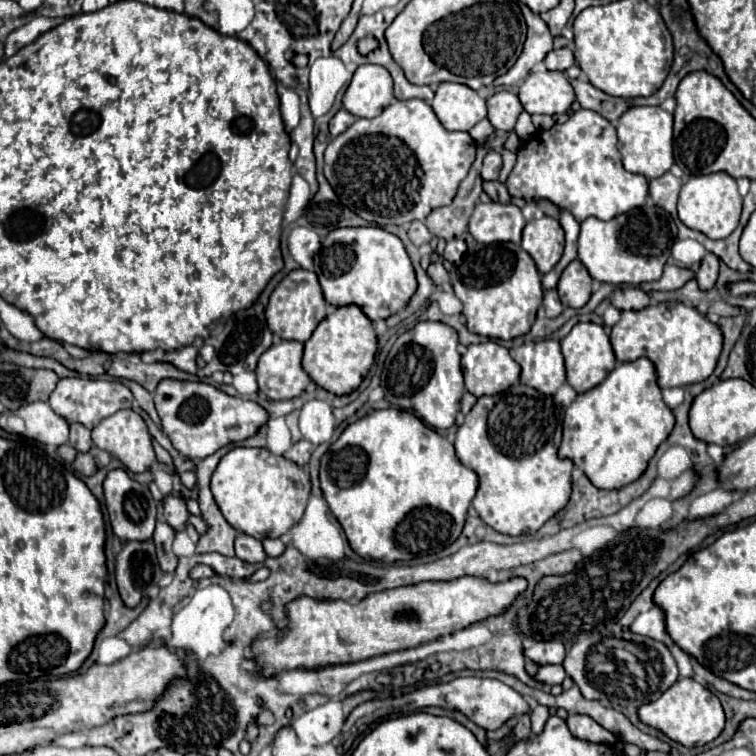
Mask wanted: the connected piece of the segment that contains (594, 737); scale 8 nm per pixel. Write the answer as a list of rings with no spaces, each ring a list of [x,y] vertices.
[[[577,714],[577,716],[569,716],[565,722],[567,722],[571,734],[579,740],[587,740],[587,742],[593,742],[593,744],[607,744],[607,746],[613,746],[617,742],[617,738],[611,732],[601,728],[589,716]]]

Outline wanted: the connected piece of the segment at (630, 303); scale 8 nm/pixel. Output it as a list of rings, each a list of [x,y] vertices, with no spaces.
[[[621,288],[615,290],[613,296],[613,306],[617,306],[619,310],[643,310],[651,304],[651,296],[647,292],[643,292],[641,288]]]

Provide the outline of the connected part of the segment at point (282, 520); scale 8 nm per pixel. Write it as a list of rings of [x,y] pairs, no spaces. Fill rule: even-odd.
[[[233,448],[219,462],[211,478],[211,492],[225,520],[235,530],[265,540],[283,536],[301,520],[309,500],[311,480],[299,464],[285,456],[277,456],[265,448]],[[293,482],[299,482],[301,488],[295,488]]]

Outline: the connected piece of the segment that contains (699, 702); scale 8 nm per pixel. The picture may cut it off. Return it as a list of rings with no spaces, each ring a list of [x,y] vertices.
[[[691,678],[677,680],[659,700],[653,700],[649,704],[643,704],[639,708],[639,720],[655,730],[661,730],[667,738],[673,742],[679,742],[685,748],[697,748],[713,742],[725,726],[725,714],[723,706],[719,704],[719,698],[707,690],[707,686],[697,684]]]

